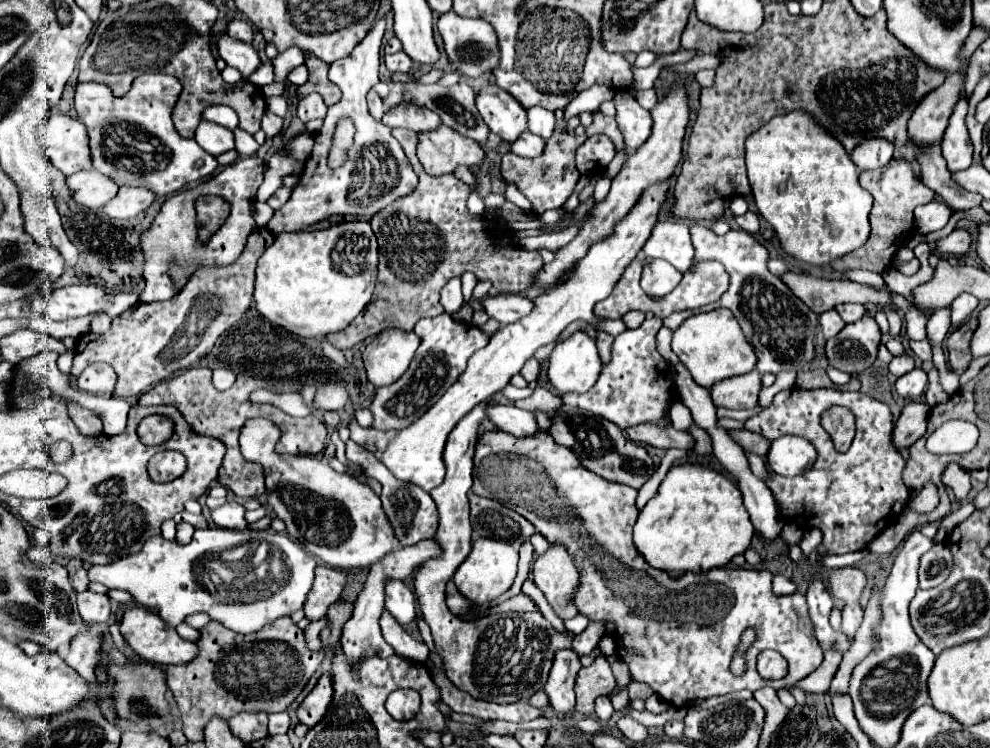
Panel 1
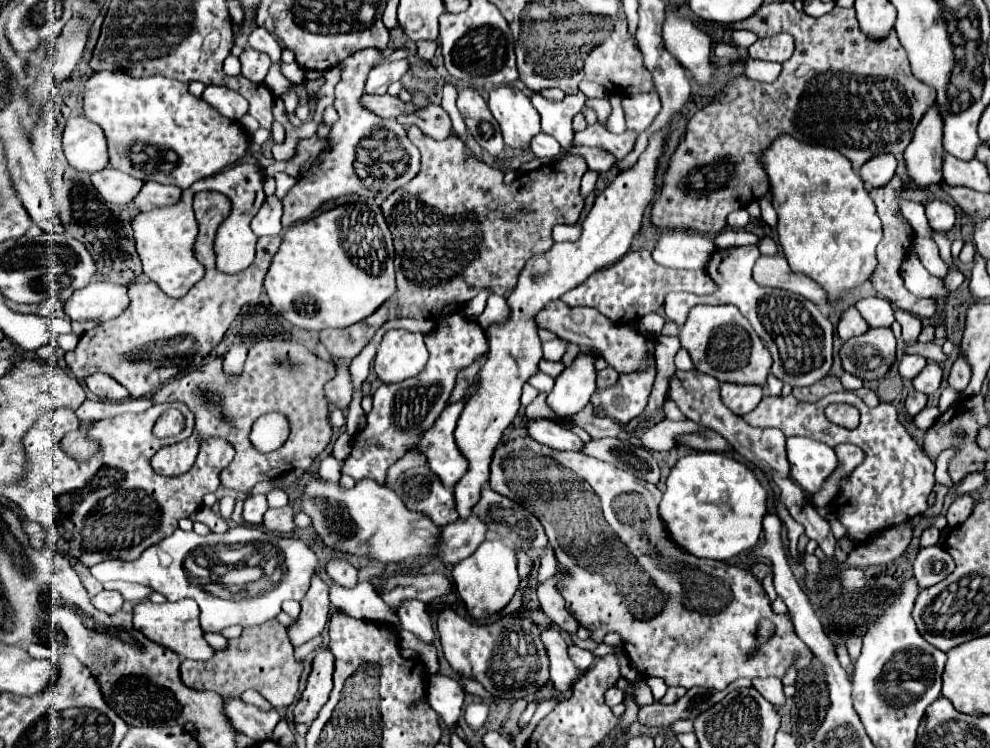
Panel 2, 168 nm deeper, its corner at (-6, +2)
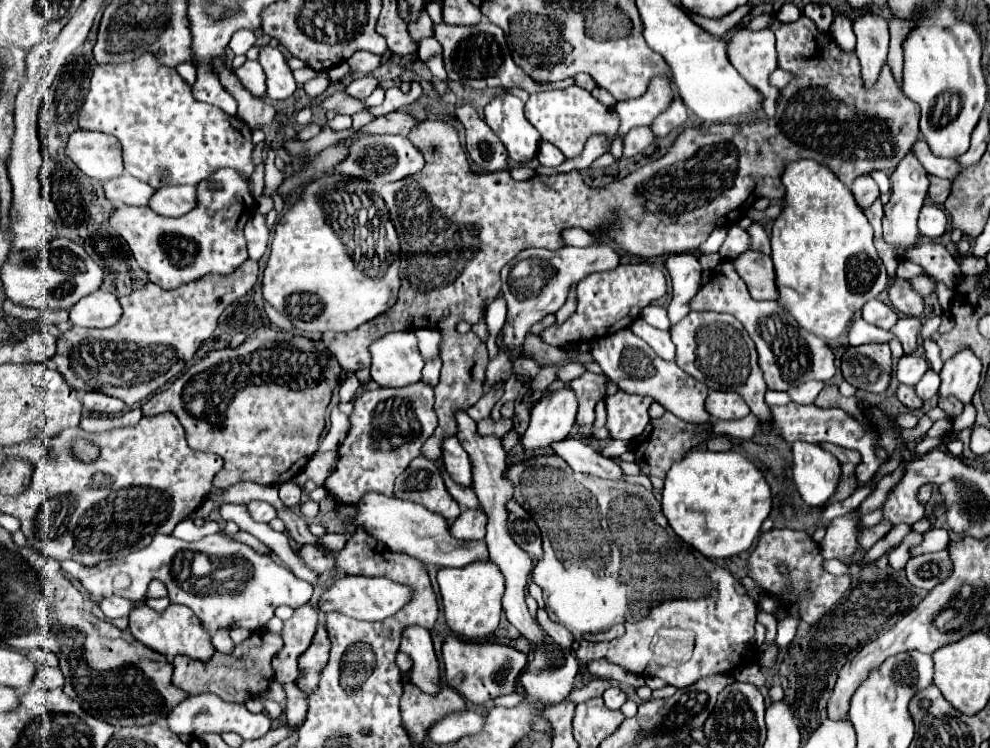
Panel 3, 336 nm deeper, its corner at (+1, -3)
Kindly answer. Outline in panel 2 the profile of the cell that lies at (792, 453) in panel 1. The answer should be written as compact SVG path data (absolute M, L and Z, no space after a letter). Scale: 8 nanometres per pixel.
M788 438L788 462L790 476L798 482L808 494L814 494L822 488L826 478L838 468L838 458L834 448L812 440L812 438Z

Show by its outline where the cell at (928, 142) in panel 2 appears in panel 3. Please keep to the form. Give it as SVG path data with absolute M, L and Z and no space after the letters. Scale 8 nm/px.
M909 151L891 175L891 199L885 205L885 217L883 217L883 235L885 235L887 243L897 247L899 255L903 253L903 249L917 243L917 239L919 239L917 217L919 217L919 209L923 207L923 199L927 195L927 189L929 189L927 171L923 171L923 165Z

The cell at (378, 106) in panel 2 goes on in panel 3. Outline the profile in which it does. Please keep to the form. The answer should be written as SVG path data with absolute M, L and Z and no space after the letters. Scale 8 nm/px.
M333 93L331 97L327 97L327 99L321 103L321 107L323 107L325 111L343 113L343 115L349 115L349 117L355 115L355 113L359 113L359 111L367 111L367 109L369 109L361 99L355 99L355 97L347 95L347 93Z

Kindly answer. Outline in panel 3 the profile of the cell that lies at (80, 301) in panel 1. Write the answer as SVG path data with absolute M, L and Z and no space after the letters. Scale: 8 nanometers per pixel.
M95 291L71 307L69 321L79 327L111 327L121 317L119 299L109 291Z

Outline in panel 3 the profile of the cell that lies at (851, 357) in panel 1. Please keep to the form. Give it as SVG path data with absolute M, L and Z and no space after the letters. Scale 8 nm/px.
M885 343L849 347L841 357L841 371L847 383L861 391L881 393L891 379L891 351Z

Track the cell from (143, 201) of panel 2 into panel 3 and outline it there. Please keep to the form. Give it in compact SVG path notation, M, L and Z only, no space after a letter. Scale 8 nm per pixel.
M161 187L151 197L149 207L165 217L181 217L195 207L195 187Z

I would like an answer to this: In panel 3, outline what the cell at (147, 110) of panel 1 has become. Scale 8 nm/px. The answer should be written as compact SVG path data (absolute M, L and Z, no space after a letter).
M145 53L143 57L139 57L139 59L131 61L131 63L95 66L95 71L92 71L89 82L87 99L85 99L85 103L81 107L81 113L79 113L79 127L87 129L87 131L103 131L103 133L109 133L109 135L117 137L119 143L121 143L121 151L123 151L125 171L129 175L133 175L135 179L139 179L143 183L149 183L153 189L159 189L159 187L165 187L165 185L197 185L201 179L207 179L211 173L215 173L217 169L223 169L223 167L231 167L231 169L235 169L239 173L245 173L245 177L249 177L253 173L253 163L251 163L251 151L253 151L251 127L247 127L247 123L243 123L239 117L231 117L231 115L223 113L219 107L195 101L193 95L191 95L191 87L187 83L183 83L179 73L175 69L169 69L169 67L161 65L151 53Z

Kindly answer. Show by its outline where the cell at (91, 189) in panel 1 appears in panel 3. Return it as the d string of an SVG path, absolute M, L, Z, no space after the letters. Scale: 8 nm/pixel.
M121 175L117 179L105 181L103 191L109 201L119 205L147 205L153 195L153 189L147 183L141 183L131 175Z

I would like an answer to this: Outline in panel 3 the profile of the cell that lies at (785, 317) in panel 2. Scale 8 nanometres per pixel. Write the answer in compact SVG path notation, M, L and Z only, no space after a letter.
M729 259L719 261L719 265L713 269L711 281L695 295L695 299L691 299L689 305L695 311L731 313L743 323L749 337L755 341L765 383L773 391L789 391L791 387L803 385L811 379L825 383L835 375L833 351L829 349L829 345L817 335L803 331L803 327L799 327L799 323L795 323L795 319L791 319L791 315L787 315L787 311L779 307L779 301L751 299L747 285L743 283L743 279L739 279L739 273Z

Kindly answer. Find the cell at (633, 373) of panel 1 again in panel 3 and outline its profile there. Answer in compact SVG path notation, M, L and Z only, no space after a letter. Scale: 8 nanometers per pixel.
M617 391L605 399L607 405L607 429L611 439L631 441L639 437L649 423L649 405L653 401L641 395L629 395L625 391Z

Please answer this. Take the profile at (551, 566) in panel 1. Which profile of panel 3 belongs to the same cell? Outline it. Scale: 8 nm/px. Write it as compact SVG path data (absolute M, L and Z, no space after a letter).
M539 607L539 611L537 611L537 621L539 621L541 629L543 629L559 647L563 647L563 649L569 649L569 647L571 647L573 635L571 635L565 627L561 627L559 623L551 621L549 615L547 615L547 611L545 611L543 607Z

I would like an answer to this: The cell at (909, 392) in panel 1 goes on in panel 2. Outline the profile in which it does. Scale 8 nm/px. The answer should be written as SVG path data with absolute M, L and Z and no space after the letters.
M928 362L926 368L912 380L914 388L928 396L940 388L940 382L942 382L942 368L936 362Z

